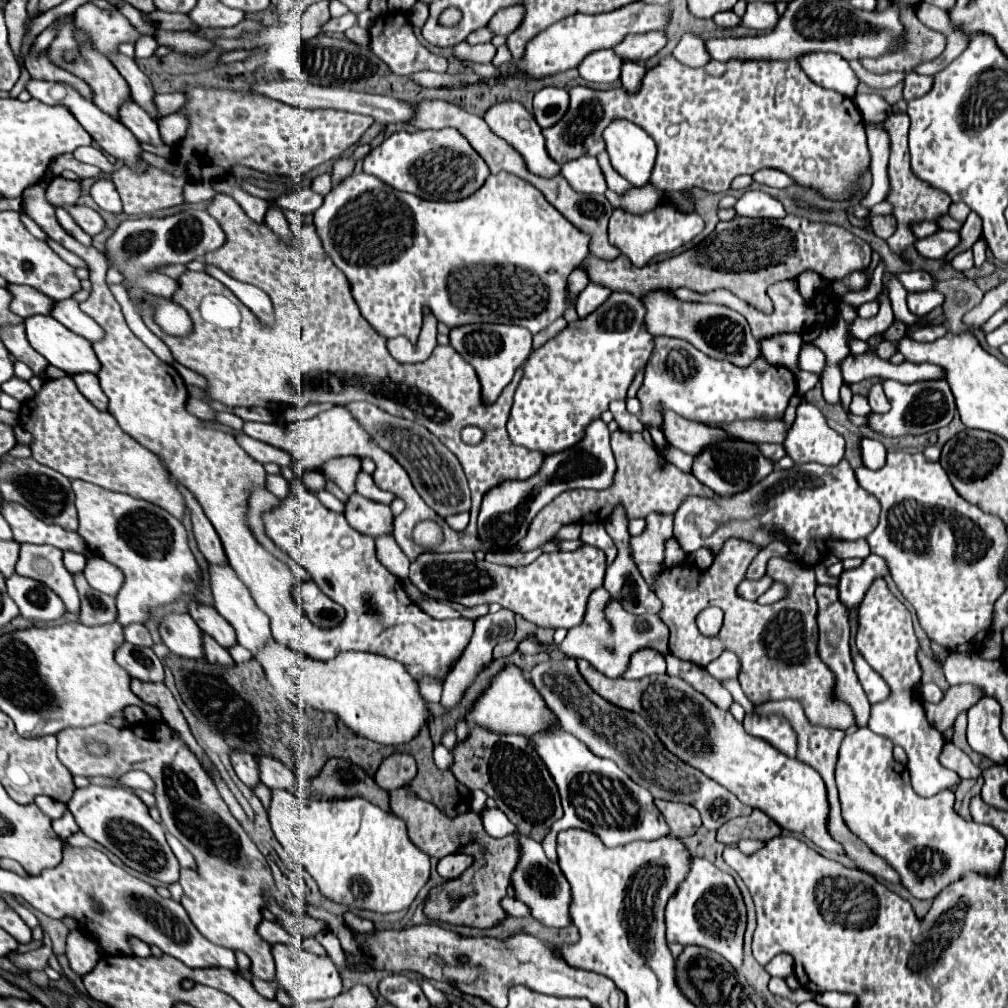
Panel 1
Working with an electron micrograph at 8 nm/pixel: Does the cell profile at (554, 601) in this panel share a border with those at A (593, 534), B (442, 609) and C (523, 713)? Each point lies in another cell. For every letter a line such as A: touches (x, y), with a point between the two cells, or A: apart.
A: touches (600, 548)
B: touches (439, 599)
C: apart

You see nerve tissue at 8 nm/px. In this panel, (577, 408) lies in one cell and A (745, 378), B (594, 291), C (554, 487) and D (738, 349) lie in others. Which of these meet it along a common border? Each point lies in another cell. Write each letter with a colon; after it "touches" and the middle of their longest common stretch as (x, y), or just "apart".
A: touches (651, 352)
B: touches (597, 308)
C: touches (577, 442)
D: touches (644, 318)

